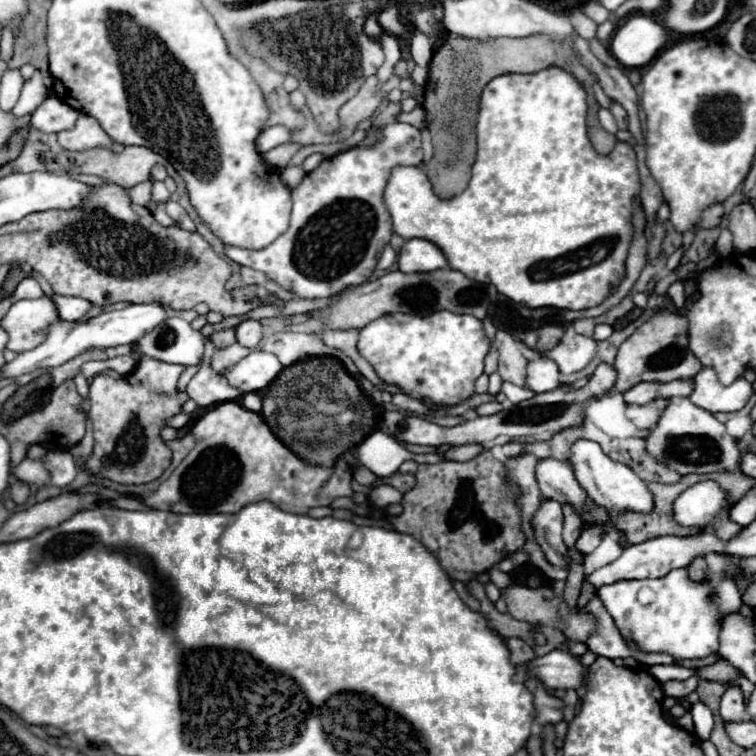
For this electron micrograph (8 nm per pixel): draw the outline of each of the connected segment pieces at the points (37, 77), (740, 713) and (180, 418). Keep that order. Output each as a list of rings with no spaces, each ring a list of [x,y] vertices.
[[[35,70],[35,74],[31,76],[31,80],[25,82],[23,92],[21,92],[21,98],[19,98],[17,106],[13,108],[13,114],[15,114],[15,116],[29,114],[29,112],[33,112],[45,98],[47,98],[47,86],[45,86],[45,82],[43,82],[43,78],[41,78],[41,72]]]
[[[729,684],[721,698],[721,718],[725,722],[743,722],[747,720],[745,698],[737,684]]]
[[[198,407],[193,413],[191,414],[183,414],[180,413],[176,415],[175,417],[168,419],[166,422],[167,426],[171,426],[175,429],[180,429],[184,427],[189,421],[196,419],[199,417],[200,413],[202,412],[202,408]]]

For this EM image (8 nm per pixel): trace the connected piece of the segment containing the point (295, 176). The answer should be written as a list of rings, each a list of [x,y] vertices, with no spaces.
[[[287,166],[287,168],[283,170],[281,178],[283,178],[283,182],[287,184],[287,188],[293,190],[293,188],[301,182],[301,178],[303,178],[303,168],[301,168],[301,166]]]

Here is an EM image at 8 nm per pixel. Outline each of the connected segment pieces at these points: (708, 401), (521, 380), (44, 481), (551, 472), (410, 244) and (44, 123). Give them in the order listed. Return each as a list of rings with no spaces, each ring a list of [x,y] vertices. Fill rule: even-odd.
[[[703,368],[695,376],[695,390],[689,400],[715,414],[715,412],[737,412],[741,410],[753,394],[753,384],[745,378],[737,378],[733,384],[723,386],[719,384],[713,368]]]
[[[497,330],[493,342],[499,354],[499,376],[507,382],[513,382],[517,386],[525,386],[525,368],[527,368],[527,358],[521,354],[519,342],[503,330]]]
[[[25,458],[23,462],[19,462],[17,466],[11,466],[11,472],[23,480],[23,482],[29,482],[29,484],[35,484],[35,486],[47,486],[49,484],[49,474],[43,466],[43,458],[41,460],[29,460]]]
[[[541,458],[537,460],[535,476],[543,498],[557,500],[561,504],[569,502],[575,506],[577,512],[589,506],[587,494],[583,492],[583,488],[579,488],[579,484],[575,484],[571,466],[567,462],[555,458]]]
[[[423,238],[407,240],[399,252],[401,272],[433,272],[447,266],[449,262],[443,250],[437,244]]]
[[[49,96],[31,116],[31,126],[41,132],[61,132],[71,130],[77,122],[79,112],[69,104],[61,102],[57,96]]]

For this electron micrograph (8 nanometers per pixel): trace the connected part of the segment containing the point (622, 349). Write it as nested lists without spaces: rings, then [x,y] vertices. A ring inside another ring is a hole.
[[[664,310],[656,311],[619,346],[617,358],[613,362],[613,368],[617,372],[617,382],[605,394],[621,394],[639,382],[671,382],[677,378],[693,378],[703,366],[689,350],[687,334],[688,320],[685,314],[666,315]]]

